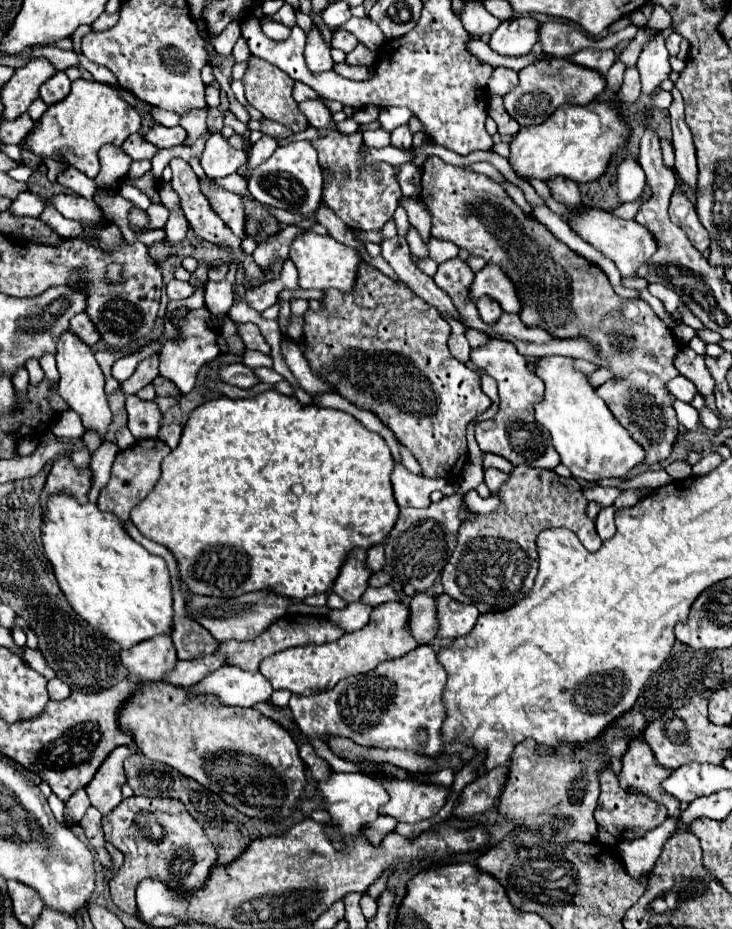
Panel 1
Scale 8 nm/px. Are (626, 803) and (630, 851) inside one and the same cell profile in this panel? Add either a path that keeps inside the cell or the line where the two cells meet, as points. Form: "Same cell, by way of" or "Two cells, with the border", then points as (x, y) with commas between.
Two cells, with the border (619, 841), (633, 842), (634, 840), (643, 838), (650, 830), (655, 830), (656, 828), (659, 828), (667, 820), (667, 817), (669, 817)

